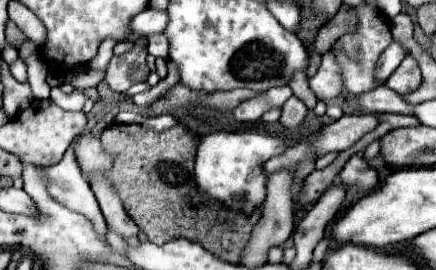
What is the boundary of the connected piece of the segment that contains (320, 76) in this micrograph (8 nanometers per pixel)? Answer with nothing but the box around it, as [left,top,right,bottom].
[310,51,344,101]

